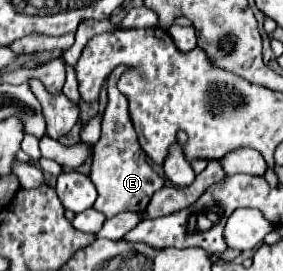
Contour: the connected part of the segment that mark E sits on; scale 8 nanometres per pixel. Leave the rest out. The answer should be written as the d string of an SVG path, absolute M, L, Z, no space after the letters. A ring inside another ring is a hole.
M119 64L107 80L107 92L109 92L109 104L105 108L103 120L101 120L101 138L95 146L95 156L91 164L91 180L97 188L97 202L95 210L105 214L105 218L111 218L119 212L137 212L143 214L151 196L163 188L165 180L155 174L155 170L149 166L145 152L141 150L137 142L135 128L129 118L129 106L127 98L117 90L117 80L127 68Z

